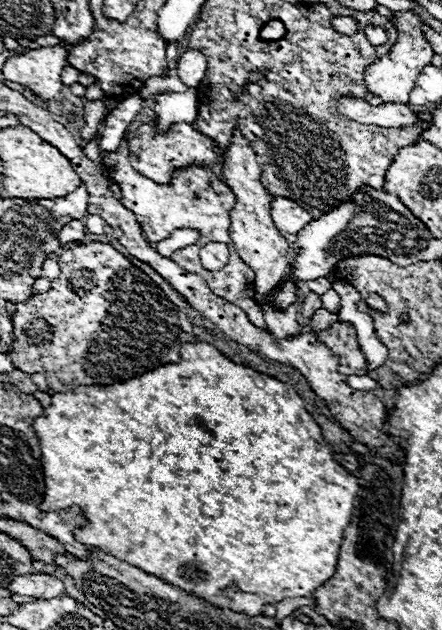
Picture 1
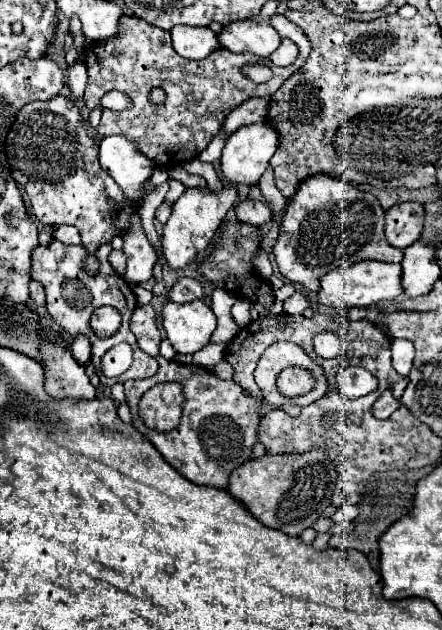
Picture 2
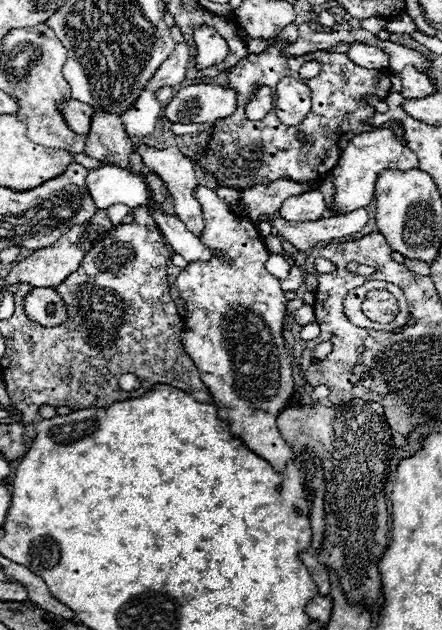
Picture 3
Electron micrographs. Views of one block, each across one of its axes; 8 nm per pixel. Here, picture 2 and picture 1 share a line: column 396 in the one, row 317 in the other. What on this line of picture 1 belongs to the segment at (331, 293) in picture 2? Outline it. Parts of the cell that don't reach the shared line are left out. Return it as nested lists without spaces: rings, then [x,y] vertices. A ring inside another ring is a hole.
[[[264,306],[264,320],[268,330],[272,330],[272,334],[276,334],[276,338],[286,338],[292,334],[300,334],[302,326],[296,322],[296,306],[292,306],[292,310],[274,310],[272,306]]]

